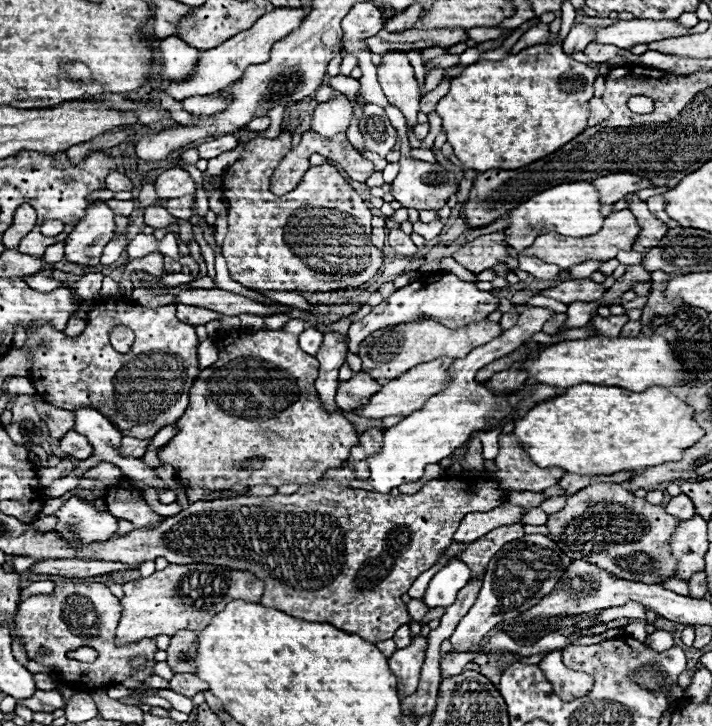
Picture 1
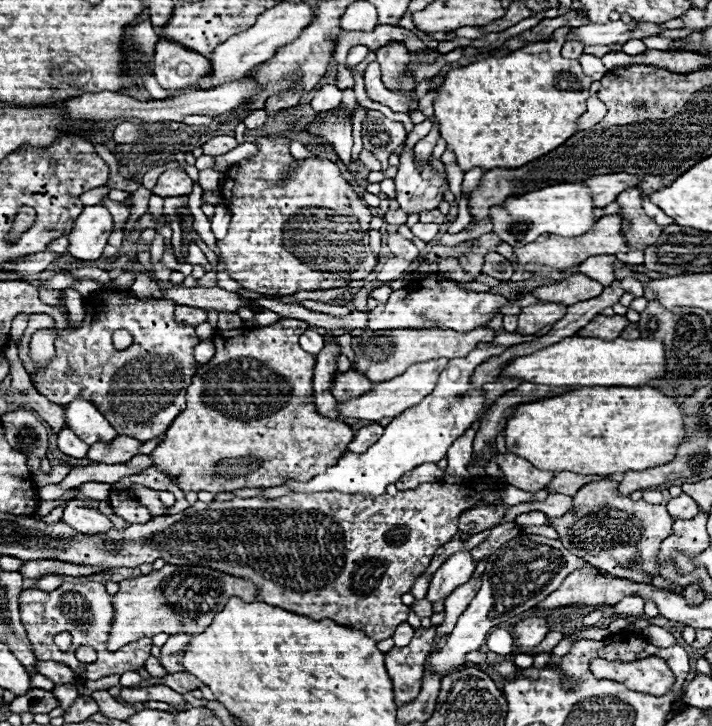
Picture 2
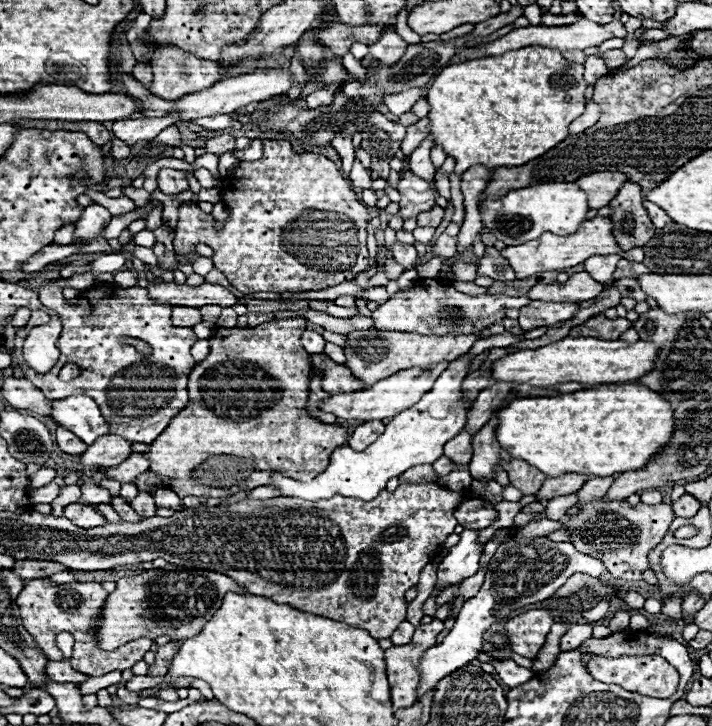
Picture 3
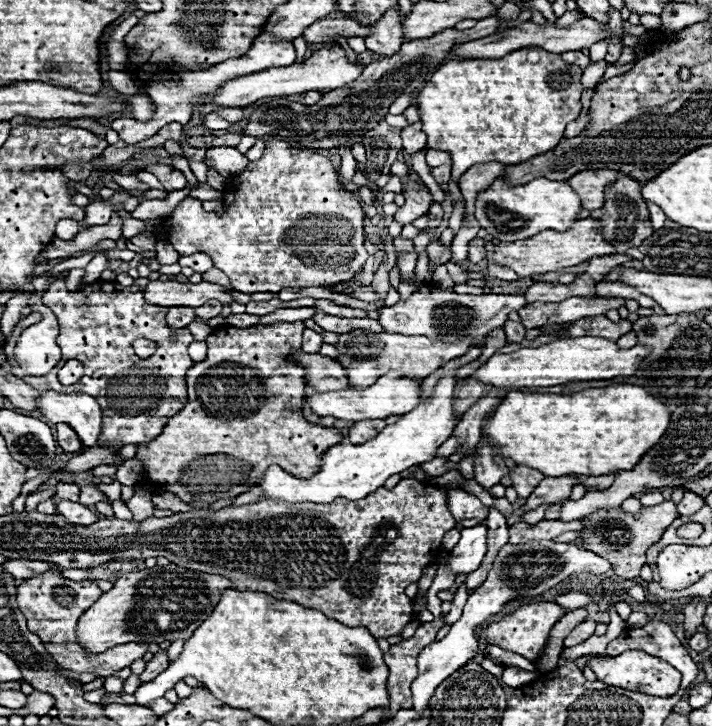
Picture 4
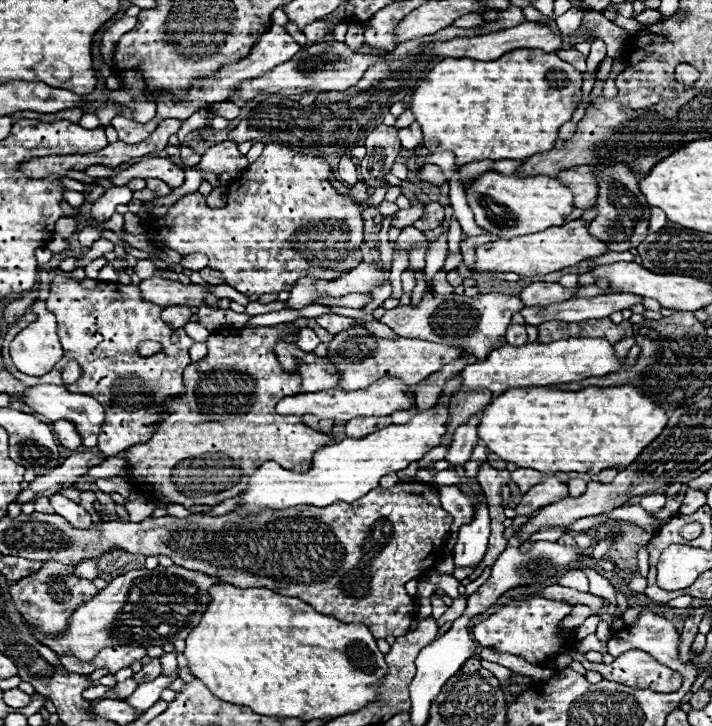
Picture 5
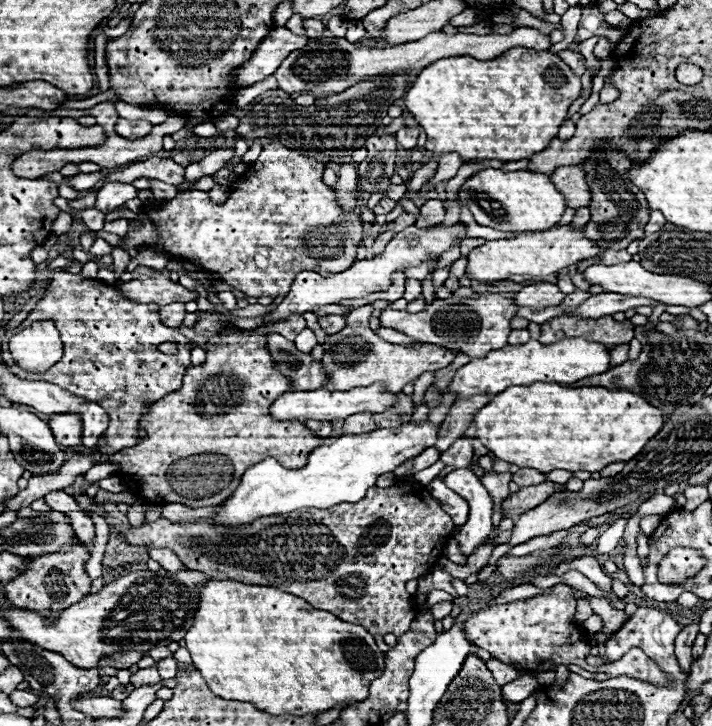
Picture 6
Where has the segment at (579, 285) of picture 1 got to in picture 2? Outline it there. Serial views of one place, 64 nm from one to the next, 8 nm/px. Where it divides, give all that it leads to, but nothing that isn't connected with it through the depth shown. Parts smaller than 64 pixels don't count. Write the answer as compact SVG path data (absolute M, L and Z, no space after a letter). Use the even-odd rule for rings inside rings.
M574 274L562 282L536 288L532 294L544 302L558 302L570 306L600 296L600 282L582 274Z

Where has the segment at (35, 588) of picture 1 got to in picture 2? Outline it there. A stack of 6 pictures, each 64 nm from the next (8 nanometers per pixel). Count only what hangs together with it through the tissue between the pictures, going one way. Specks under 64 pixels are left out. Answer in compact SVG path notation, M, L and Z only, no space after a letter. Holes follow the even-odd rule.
M44 576L44 578L40 578L40 580L36 580L34 584L32 584L32 588L38 588L38 590L54 590L56 586L60 586L64 580L62 580L64 576Z

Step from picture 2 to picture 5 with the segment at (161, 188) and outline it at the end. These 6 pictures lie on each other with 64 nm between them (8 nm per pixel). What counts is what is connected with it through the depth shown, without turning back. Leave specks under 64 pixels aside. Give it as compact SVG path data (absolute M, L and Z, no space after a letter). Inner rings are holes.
M150 158L134 164L128 170L122 170L116 178L112 178L112 182L126 184L130 178L158 178L166 182L170 188L178 188L184 184L184 170L168 158Z

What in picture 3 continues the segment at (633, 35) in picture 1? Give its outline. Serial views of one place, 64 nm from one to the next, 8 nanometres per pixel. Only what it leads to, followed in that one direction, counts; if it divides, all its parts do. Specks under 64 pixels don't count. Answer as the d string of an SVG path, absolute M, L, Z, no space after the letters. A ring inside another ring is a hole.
M582 18L580 22L572 24L572 26L552 26L552 28L546 28L546 26L528 26L528 28L518 28L518 30L512 30L510 34L490 42L490 44L482 44L482 46L476 46L476 50L482 50L486 54L504 54L508 50L518 50L520 46L532 46L532 44L540 44L540 46L550 46L554 50L584 50L584 48L590 48L590 46L600 46L604 40L610 40L610 38L626 38L626 28L620 20L614 20L610 24L596 24L596 22L590 22L586 18Z

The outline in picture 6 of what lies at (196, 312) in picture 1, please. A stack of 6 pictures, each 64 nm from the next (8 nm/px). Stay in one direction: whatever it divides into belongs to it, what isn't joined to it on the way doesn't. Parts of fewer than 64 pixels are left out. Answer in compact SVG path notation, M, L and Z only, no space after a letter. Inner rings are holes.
M174 302L174 304L168 304L168 306L160 308L160 320L166 326L172 326L172 328L182 326L184 316L186 316L186 308L184 308L182 302Z

